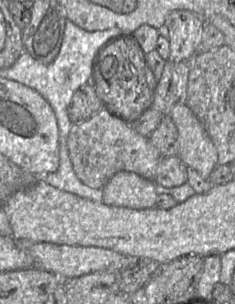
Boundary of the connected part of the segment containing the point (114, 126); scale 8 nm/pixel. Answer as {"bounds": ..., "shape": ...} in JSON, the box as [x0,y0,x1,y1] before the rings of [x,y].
{"bounds":[67,106,161,189],"shape":[[[103,106],[89,119],[72,123],[67,145],[75,174],[82,183],[93,189],[102,189],[117,172],[128,171],[152,180],[161,159],[149,138],[137,133],[129,122],[109,114]]]}

